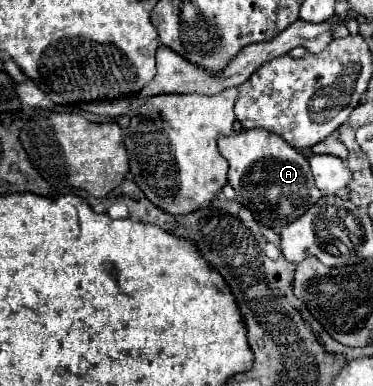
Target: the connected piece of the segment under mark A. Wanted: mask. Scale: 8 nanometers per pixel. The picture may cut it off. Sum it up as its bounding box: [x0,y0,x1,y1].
[219,130,321,232]

